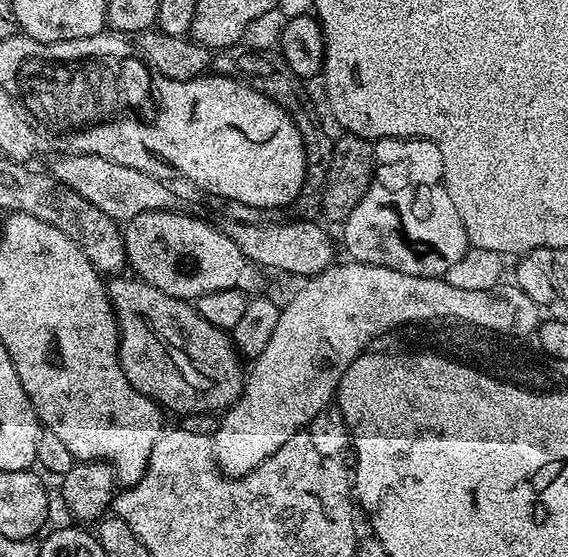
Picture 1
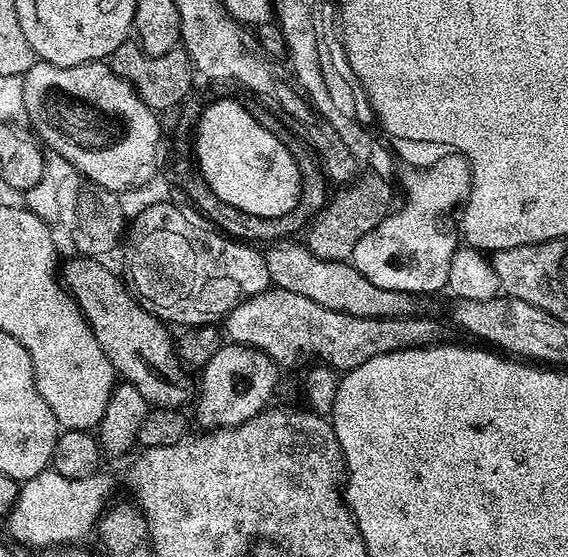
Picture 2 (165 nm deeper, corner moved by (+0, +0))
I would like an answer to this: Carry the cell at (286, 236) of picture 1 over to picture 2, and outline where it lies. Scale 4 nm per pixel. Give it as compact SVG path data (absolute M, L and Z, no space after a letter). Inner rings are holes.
M276 242L269 247L272 249L264 252L268 279L275 287L294 290L294 294L302 294L302 298L318 302L318 306L326 306L330 310L358 318L406 318L421 311L421 297L417 293L379 288L351 262L318 258L303 243L292 243L296 242Z

